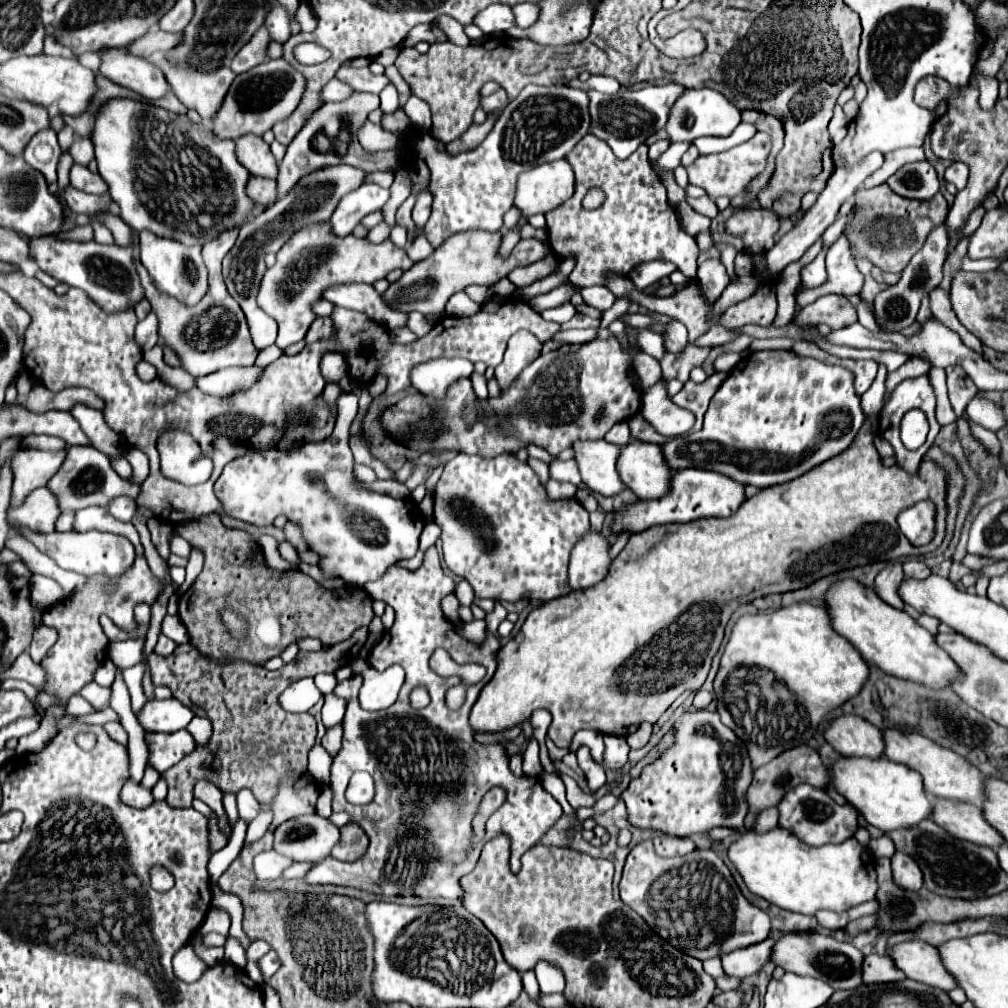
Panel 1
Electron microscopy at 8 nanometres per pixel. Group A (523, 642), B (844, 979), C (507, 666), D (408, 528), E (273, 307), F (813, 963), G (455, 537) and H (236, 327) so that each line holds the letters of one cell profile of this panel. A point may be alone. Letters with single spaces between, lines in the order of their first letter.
A C
B F
D
E
G
H

